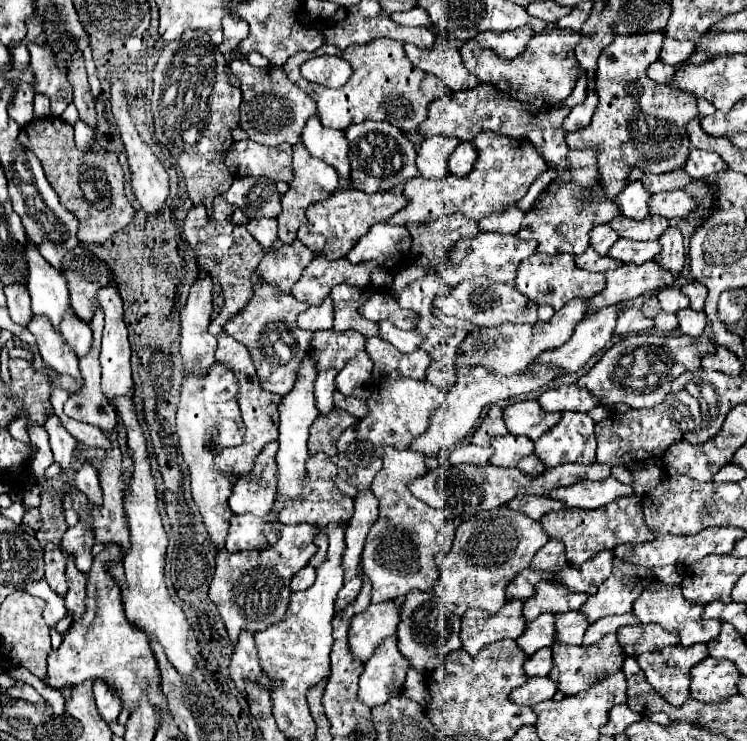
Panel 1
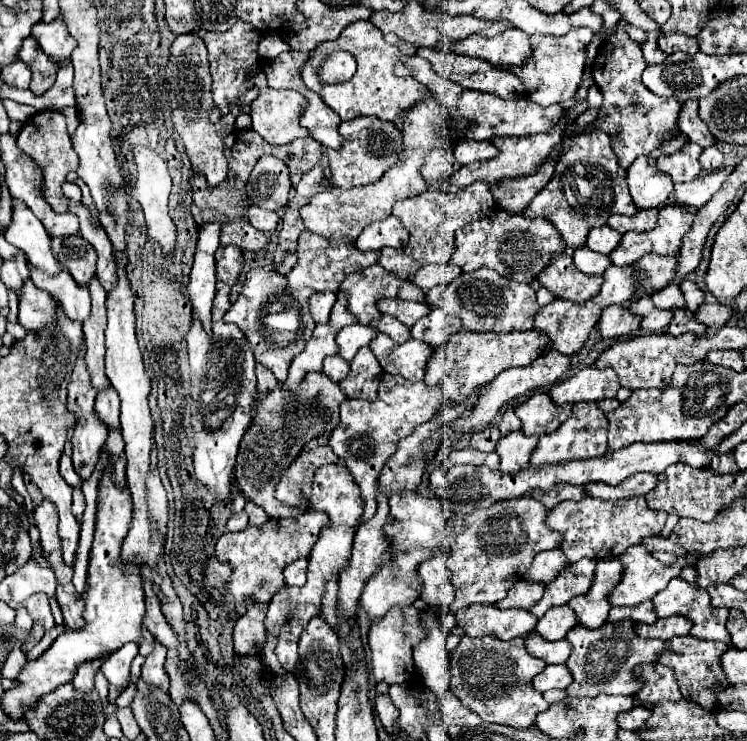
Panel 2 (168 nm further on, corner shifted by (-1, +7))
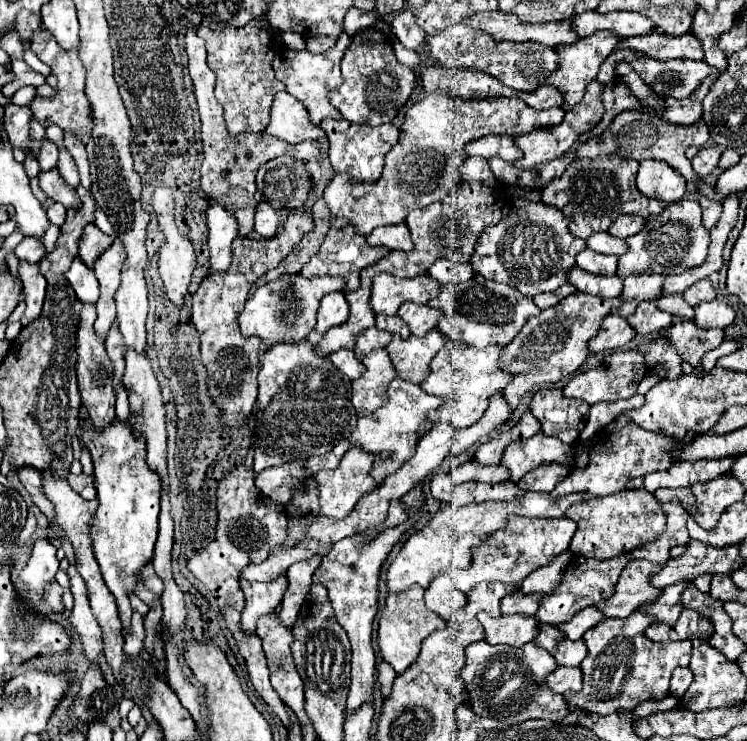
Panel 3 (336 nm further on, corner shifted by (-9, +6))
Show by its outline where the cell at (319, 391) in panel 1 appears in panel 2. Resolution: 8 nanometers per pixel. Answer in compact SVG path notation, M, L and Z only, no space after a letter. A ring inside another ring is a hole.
M329 356L329 358L325 358L325 362L323 362L323 372L325 372L331 380L339 382L339 380L343 380L343 378L349 374L349 364L347 364L343 358L339 358L339 356Z

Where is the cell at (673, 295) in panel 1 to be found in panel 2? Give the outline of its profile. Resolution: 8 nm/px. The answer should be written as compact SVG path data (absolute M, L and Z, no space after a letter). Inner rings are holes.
M675 282L665 286L665 290L659 290L657 294L653 294L651 300L661 310L673 310L673 308L683 308L685 306L685 298L681 294L681 288Z

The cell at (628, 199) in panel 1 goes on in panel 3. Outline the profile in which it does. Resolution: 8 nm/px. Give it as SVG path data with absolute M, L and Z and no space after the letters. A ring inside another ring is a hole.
M645 161L639 165L637 189L647 197L673 203L683 199L685 179L677 169L669 167L663 161Z

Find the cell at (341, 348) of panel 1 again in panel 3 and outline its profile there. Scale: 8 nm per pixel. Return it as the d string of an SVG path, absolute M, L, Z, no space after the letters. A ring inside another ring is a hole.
M371 327L371 329L365 329L363 333L359 333L357 337L357 345L355 345L355 355L357 359L363 359L369 351L373 349L379 349L379 347L385 347L389 343L393 335L389 331L381 331L377 327Z

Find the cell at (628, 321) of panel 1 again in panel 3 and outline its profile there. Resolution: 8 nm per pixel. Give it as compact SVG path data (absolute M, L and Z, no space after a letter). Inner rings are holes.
M607 315L601 323L599 333L589 341L589 351L599 353L607 349L619 349L635 339L635 329L621 315Z

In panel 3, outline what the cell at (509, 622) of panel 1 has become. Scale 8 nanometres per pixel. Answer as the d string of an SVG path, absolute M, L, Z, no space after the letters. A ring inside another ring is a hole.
M479 613L477 619L485 629L487 643L491 643L491 645L523 647L525 643L533 641L539 631L537 619L529 617L529 615L491 617L487 613Z

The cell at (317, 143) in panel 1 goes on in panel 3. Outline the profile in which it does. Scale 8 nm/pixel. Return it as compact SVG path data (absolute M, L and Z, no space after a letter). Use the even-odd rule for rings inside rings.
M341 33L337 37L337 43L333 49L321 53L321 55L315 55L315 53L309 53L307 49L305 51L294 51L287 48L282 48L275 53L272 67L277 75L279 81L285 83L287 87L287 93L291 93L293 97L297 97L309 111L311 115L311 123L319 125L325 117L331 117L331 119L341 119L341 113L329 103L329 97L327 93L337 89L343 79L341 79L341 71L339 71L339 63L341 63L341 57L345 53L345 49L349 47L351 43L351 37Z

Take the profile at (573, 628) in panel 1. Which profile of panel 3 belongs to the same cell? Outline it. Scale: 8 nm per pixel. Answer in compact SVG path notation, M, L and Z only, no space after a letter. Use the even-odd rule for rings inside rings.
M645 559L631 561L619 577L615 595L597 605L599 611L605 617L625 619L635 613L641 603L653 603L653 599L661 595L661 591L657 591L657 587L649 583L649 575L653 575L653 571L661 571L661 565Z

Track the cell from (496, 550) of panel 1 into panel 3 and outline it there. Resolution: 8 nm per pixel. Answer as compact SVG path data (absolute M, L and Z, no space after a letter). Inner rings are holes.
M511 515L505 529L497 531L491 539L473 549L473 565L469 569L453 573L455 587L467 593L473 585L481 581L501 581L519 585L531 571L547 565L555 555L569 549L571 537L577 529L577 523L571 519L539 519L539 517L517 517Z

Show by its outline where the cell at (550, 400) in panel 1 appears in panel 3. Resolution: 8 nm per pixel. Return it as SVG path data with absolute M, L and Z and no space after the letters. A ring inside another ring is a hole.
M631 349L631 351L617 351L609 357L605 357L603 363L599 363L597 367L573 377L565 387L563 393L567 397L575 397L575 399L585 399L589 405L595 405L599 401L619 401L619 399L629 399L637 393L639 381L645 377L645 359L639 351Z

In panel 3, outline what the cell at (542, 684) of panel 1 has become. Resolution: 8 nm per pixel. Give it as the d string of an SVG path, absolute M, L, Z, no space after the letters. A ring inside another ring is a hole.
M557 667L549 679L547 685L555 693L565 693L565 691L581 691L581 669L579 667Z

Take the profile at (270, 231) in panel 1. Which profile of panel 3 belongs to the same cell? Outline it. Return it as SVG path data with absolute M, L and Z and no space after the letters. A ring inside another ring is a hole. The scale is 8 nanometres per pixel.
M259 201L257 209L255 209L255 227L253 227L253 229L255 229L261 237L269 239L269 237L273 237L273 235L277 233L277 227L279 227L277 211L275 211L269 203Z

